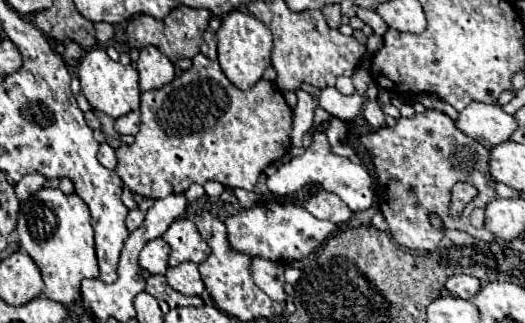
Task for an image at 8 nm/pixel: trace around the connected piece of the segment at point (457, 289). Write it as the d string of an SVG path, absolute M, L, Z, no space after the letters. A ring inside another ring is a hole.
M452 275L446 279L446 285L444 285L454 297L460 297L460 299L472 299L476 295L476 291L480 289L480 281L476 277L470 277L470 275Z

